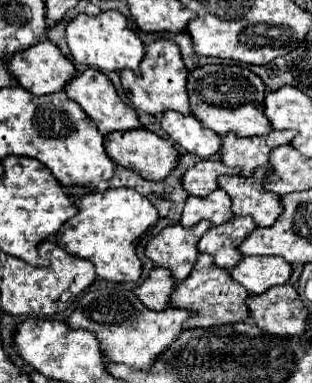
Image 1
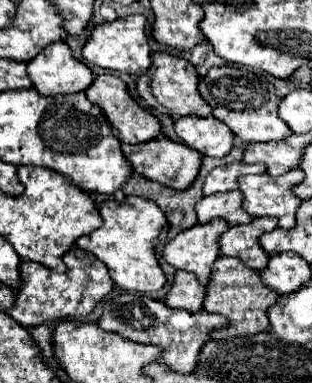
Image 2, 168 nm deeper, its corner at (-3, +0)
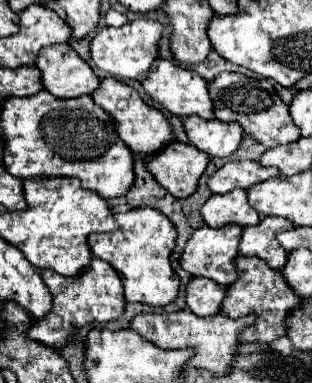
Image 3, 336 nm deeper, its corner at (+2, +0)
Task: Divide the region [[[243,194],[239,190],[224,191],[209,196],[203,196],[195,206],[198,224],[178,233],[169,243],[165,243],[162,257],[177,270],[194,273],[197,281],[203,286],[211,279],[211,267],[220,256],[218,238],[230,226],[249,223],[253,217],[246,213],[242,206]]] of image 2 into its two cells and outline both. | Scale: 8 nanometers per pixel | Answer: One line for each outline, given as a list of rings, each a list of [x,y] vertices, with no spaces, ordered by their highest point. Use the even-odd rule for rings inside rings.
[[[239,190],[224,191],[203,196],[195,206],[198,224],[212,219],[225,219],[230,226],[249,223],[253,217],[242,206],[243,194]]]
[[[221,218],[193,225],[165,243],[162,257],[175,269],[194,273],[197,281],[207,286],[211,279],[211,267],[220,256],[218,238],[229,227],[229,223]]]

